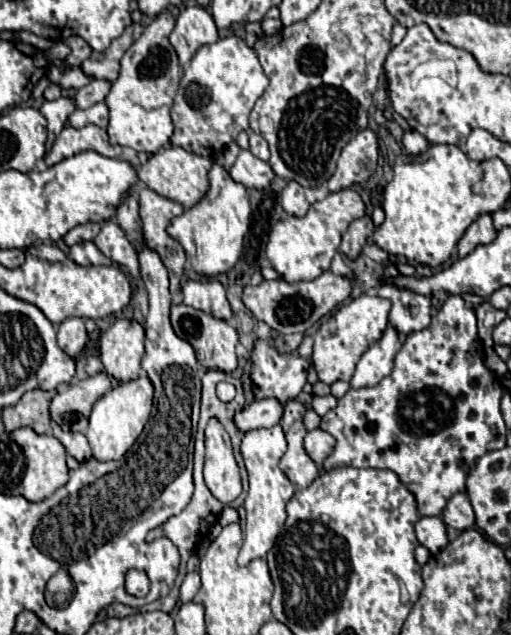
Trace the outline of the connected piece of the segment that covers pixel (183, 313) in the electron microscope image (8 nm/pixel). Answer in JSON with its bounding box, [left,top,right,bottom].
[170,305,238,373]

